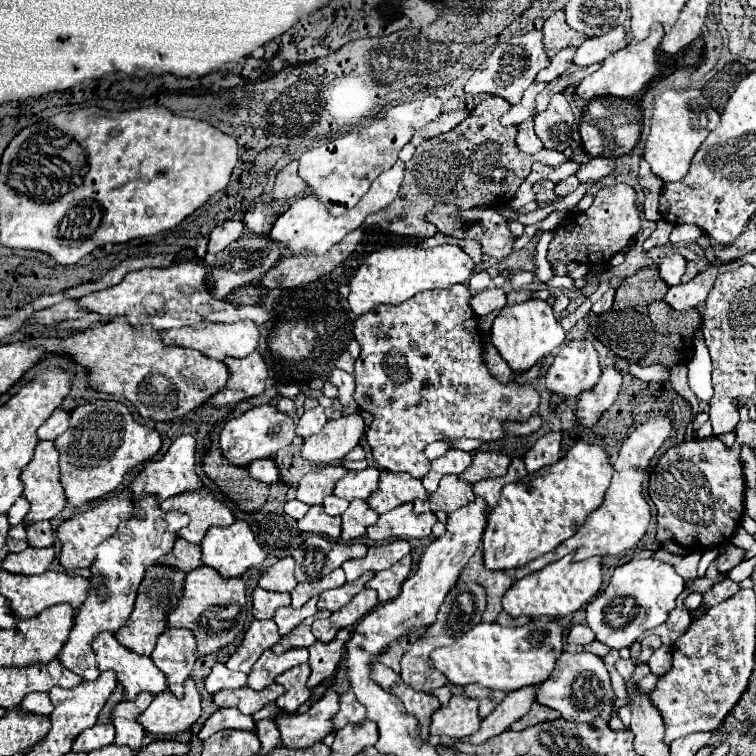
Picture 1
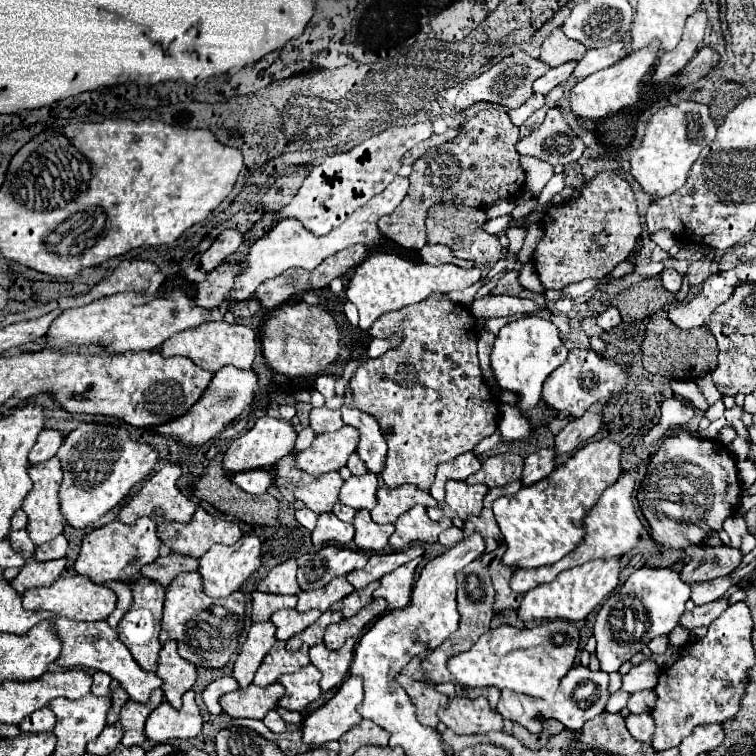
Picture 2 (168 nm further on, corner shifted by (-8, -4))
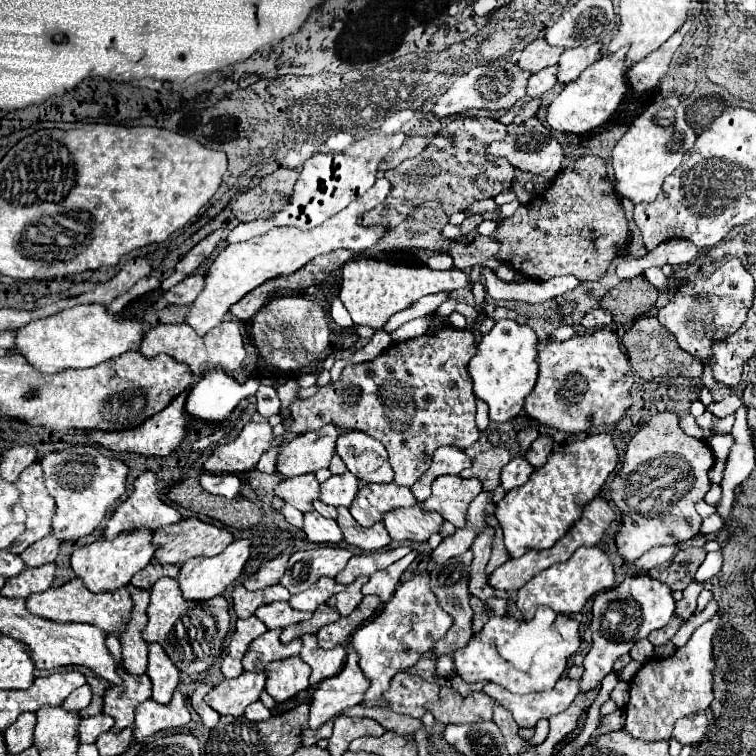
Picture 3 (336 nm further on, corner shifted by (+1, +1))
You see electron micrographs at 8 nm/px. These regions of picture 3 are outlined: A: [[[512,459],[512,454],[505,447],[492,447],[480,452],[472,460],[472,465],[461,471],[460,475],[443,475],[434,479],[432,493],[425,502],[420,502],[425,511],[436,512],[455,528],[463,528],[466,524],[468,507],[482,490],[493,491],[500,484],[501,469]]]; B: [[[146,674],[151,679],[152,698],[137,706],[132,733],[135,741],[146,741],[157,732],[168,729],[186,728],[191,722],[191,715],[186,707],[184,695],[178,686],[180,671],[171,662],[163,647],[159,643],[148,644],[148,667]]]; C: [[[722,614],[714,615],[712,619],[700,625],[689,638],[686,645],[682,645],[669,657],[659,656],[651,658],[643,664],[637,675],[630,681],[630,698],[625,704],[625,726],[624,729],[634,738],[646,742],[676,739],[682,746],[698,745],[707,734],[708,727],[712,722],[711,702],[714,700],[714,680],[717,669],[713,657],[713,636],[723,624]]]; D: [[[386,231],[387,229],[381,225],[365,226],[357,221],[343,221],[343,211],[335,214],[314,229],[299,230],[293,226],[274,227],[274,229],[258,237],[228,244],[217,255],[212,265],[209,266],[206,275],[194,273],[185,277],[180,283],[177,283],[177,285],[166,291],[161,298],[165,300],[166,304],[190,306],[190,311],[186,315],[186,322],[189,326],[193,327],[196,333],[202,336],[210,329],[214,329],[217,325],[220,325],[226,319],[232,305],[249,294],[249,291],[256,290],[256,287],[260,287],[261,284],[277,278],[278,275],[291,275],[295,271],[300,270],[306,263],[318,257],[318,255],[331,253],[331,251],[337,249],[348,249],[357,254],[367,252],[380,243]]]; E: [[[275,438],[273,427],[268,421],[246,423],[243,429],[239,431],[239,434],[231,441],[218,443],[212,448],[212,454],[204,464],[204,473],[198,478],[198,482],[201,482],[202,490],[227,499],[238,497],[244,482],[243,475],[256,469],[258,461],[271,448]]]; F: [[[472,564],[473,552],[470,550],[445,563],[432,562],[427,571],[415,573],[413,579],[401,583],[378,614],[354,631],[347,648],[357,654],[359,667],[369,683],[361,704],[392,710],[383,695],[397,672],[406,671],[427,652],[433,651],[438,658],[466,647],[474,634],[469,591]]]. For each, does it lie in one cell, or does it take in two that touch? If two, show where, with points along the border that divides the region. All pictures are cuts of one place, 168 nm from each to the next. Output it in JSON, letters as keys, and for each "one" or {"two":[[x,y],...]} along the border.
{"A":{"two":[[459,475],[476,477],[481,482],[482,489]]},"B":{"two":[[177,690],[173,692],[169,702],[161,703],[152,699]]},"C":{"two":[[709,709],[692,712],[679,718],[673,724],[672,737]]},"D":{"two":[[206,275],[203,289],[189,305]]},"E":{"two":[[204,472],[239,473],[242,475]]},"F":{"two":[[426,571],[430,574],[429,588],[451,618],[451,626],[434,644],[432,650]]}}

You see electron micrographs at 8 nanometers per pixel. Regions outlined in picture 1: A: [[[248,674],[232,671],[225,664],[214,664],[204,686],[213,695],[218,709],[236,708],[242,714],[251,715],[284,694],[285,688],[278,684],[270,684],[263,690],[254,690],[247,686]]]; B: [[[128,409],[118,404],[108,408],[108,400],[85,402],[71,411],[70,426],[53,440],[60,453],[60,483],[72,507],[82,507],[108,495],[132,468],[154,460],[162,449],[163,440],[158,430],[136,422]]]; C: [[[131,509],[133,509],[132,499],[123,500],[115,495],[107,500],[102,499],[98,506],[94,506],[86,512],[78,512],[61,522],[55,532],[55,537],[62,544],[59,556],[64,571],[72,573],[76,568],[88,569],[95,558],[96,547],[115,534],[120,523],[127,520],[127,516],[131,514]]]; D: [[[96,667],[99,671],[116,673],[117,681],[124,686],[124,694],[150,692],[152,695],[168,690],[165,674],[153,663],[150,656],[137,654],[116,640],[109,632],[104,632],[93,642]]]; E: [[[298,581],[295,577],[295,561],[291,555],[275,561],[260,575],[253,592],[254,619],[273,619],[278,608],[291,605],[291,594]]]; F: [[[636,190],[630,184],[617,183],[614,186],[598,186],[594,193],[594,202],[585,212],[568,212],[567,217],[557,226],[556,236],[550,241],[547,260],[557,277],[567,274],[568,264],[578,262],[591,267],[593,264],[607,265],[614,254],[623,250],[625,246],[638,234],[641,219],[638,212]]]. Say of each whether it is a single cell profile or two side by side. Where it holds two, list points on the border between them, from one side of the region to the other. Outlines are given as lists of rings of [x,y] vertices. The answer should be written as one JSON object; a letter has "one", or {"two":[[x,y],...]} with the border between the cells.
{"A":{"two":[[246,686],[225,688],[212,694]]},"B":"one","C":"one","D":"one","E":{"two":[[257,587],[273,590],[288,593]]},"F":"one"}

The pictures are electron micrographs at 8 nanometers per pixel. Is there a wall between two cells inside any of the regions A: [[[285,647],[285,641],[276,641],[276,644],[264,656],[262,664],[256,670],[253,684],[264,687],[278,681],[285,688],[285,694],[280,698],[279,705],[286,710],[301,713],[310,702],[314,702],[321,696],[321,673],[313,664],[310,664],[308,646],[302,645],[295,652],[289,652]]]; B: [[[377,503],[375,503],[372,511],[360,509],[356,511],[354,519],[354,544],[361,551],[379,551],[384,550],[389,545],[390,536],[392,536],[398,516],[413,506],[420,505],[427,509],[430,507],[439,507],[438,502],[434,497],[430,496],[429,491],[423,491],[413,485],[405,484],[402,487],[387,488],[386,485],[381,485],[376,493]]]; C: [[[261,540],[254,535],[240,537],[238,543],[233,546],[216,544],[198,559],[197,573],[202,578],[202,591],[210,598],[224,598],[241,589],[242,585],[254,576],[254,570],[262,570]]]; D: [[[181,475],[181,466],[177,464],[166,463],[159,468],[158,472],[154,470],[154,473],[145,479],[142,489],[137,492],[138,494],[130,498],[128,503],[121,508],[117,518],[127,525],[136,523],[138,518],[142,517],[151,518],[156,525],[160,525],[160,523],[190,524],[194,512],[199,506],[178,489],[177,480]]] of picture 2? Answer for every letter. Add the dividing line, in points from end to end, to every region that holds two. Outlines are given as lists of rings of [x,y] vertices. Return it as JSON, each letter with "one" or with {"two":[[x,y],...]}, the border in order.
{"A":{"two":[[309,664],[300,667],[296,671],[283,673],[277,680]]},"B":{"two":[[370,511],[369,515],[378,523],[393,524]]},"C":"one","D":"one"}

